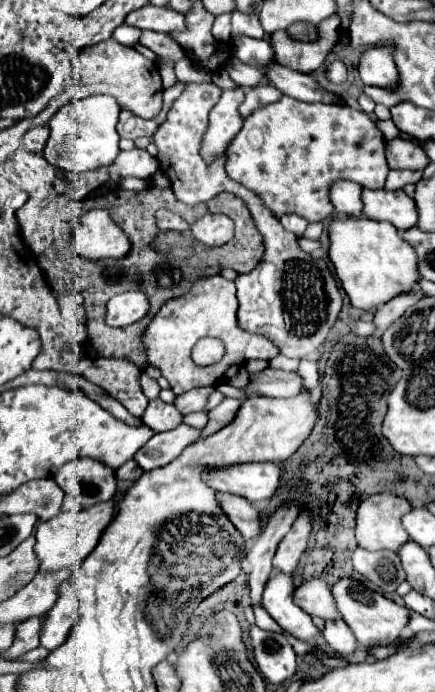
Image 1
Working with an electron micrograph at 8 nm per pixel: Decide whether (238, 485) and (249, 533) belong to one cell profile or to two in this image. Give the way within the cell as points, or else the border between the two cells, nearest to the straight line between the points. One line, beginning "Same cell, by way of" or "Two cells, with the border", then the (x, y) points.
Two cells, with the border (218, 492), (239, 495), (239, 497), (244, 497), (245, 499), (248, 499), (250, 502), (253, 502), (254, 504), (259, 506)

